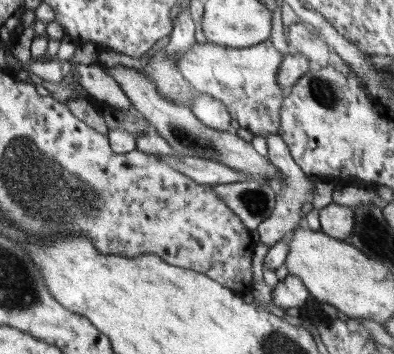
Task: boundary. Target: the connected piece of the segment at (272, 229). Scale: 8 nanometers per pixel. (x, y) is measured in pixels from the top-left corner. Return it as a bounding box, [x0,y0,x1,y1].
[258,136,314,246]

